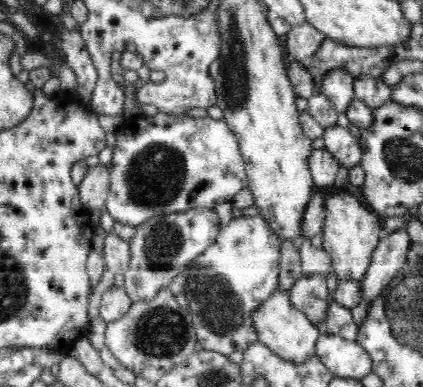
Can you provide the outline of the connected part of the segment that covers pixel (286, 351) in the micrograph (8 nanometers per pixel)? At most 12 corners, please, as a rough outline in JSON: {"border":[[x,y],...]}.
{"border":[[279,288],[252,314],[258,341],[302,365],[321,332]]}

